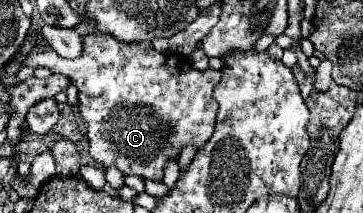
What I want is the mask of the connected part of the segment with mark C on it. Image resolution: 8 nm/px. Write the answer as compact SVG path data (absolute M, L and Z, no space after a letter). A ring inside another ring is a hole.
M93 30L93 32L83 34L81 38L83 38L83 54L81 54L77 60L63 60L63 58L59 58L49 46L33 46L33 48L27 52L25 60L23 60L23 66L29 66L29 68L49 68L53 74L65 74L65 76L77 86L77 90L79 90L79 110L81 110L81 118L83 118L83 122L87 124L89 154L93 156L93 160L95 160L97 164L101 164L101 166L105 166L105 168L107 168L107 166L115 166L115 168L119 168L123 174L135 174L135 176L141 176L141 178L147 178L147 180L161 180L161 178L163 178L163 166L165 166L165 162L167 162L169 158L177 158L179 152L183 150L183 146L193 144L193 146L201 148L201 146L211 138L211 134L213 134L213 130L215 130L215 116L217 116L217 102L213 100L213 88L215 88L215 84L221 80L221 72L219 72L219 70L207 68L205 72L199 72L199 70L191 68L187 60L183 60L183 58L179 58L179 56L159 54L149 42L131 42L131 44L127 44L127 42L115 40L115 38L113 38L111 34L107 34L107 32L99 34L97 30Z

